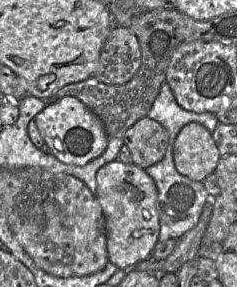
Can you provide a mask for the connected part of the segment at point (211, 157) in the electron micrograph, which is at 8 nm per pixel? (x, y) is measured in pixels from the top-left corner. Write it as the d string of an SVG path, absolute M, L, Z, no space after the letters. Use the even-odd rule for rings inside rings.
M197 122L186 124L173 143L176 170L192 181L202 182L214 173L221 157L212 133Z

